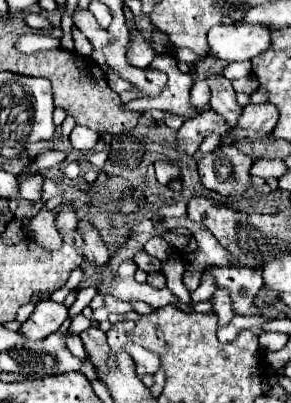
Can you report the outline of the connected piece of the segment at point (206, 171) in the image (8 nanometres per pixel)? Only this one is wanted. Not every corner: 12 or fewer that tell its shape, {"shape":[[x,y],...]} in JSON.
{"shape":[[233,144],[199,160],[205,188],[241,196],[253,160]]}

